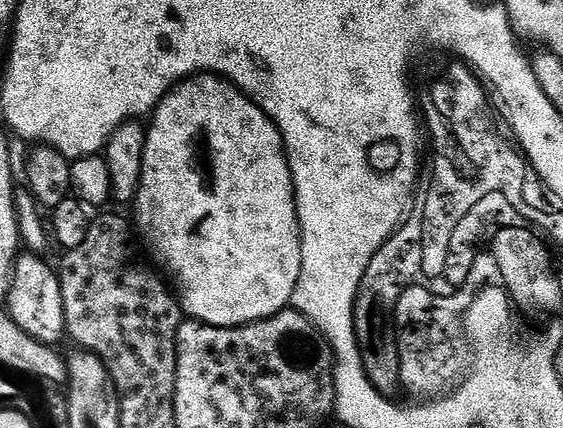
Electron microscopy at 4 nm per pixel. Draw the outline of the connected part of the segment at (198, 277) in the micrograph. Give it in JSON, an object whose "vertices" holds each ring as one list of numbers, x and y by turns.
{"vertices":[[200,73,194,77,188,77,186,81,180,81,178,85,174,85,166,95,155,106,153,112,150,114,149,122,146,126,147,142,145,143,145,155,143,156,143,170,141,171,141,183,139,190,133,202,133,210,135,209,135,217,133,216,134,224,137,226,137,233,143,236,145,244,151,248,151,253,160,261,161,264,167,268,166,276,172,277,175,280,173,284,174,292,177,294,177,300,186,316,188,318,203,321,206,325,213,327,221,327,222,329,235,329,238,325,252,325,254,321,264,321,273,315,282,313,284,309,292,304,295,296,295,288,297,287,297,279,301,275,301,239,299,238,299,212,295,206,295,184,291,178,291,164,287,161,287,151,283,147,283,135,280,133,279,128,275,126,274,121,268,117,267,113,259,108,242,89,231,84,226,77,216,75,213,73]]}

